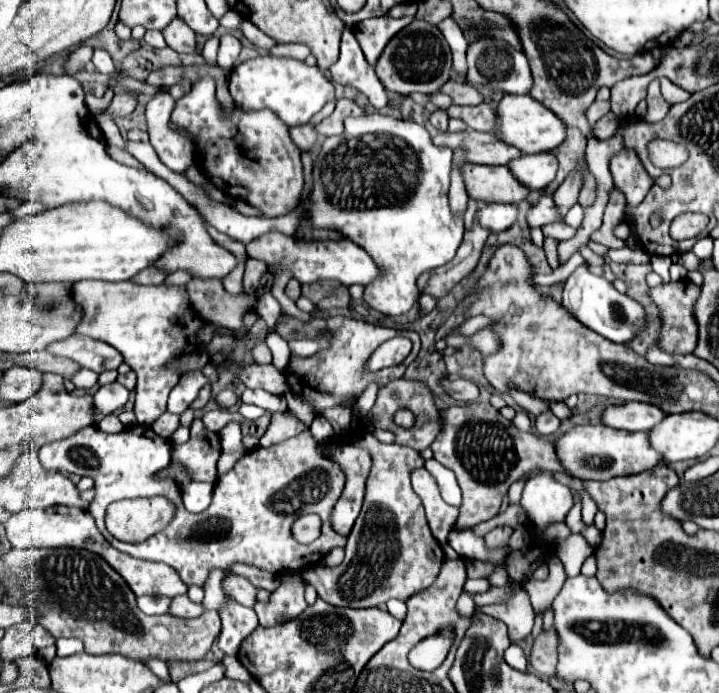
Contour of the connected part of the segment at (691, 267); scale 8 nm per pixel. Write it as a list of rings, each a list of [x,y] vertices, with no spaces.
[[[688,251],[688,253],[680,253],[680,255],[674,255],[672,259],[674,259],[676,263],[682,263],[688,271],[696,271],[696,269],[702,267],[702,259],[698,259],[692,251]]]

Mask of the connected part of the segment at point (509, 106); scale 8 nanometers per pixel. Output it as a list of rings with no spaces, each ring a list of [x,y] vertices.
[[[504,95],[496,105],[496,129],[500,141],[510,143],[522,153],[542,153],[558,147],[566,137],[566,125],[530,95]]]

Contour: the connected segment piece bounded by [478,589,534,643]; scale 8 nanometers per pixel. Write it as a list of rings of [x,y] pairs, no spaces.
[[[514,589],[514,593],[504,603],[484,605],[484,607],[478,607],[478,611],[486,613],[498,621],[504,621],[512,643],[526,639],[534,627],[534,619],[530,619],[530,615],[534,615],[534,611],[530,607],[530,597],[528,597],[526,589]]]

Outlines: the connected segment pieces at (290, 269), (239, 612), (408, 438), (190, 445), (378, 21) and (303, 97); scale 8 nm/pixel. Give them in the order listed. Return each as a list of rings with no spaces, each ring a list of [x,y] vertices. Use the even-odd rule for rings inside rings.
[[[270,231],[252,239],[246,245],[246,249],[250,257],[264,261],[268,265],[268,271],[274,273],[271,292],[280,303],[282,312],[304,323],[311,319],[311,315],[301,311],[295,301],[286,296],[284,291],[290,279],[298,279],[300,283],[314,283],[320,279],[322,281],[330,279],[330,281],[340,281],[342,285],[352,285],[352,283],[368,285],[378,275],[378,267],[372,261],[372,257],[362,247],[358,247],[356,243],[348,239],[340,239],[340,243],[308,243],[304,239],[292,239],[290,235],[284,235],[280,231]]]
[[[226,595],[226,601],[218,613],[222,619],[218,647],[227,655],[237,655],[242,639],[246,639],[246,635],[258,627],[258,619],[256,615],[250,615],[250,609],[240,607],[230,595]]]
[[[396,379],[392,383],[388,383],[386,387],[382,387],[378,391],[376,403],[370,409],[370,419],[374,423],[374,427],[390,431],[394,435],[394,443],[396,445],[404,445],[404,447],[412,447],[416,451],[424,451],[426,447],[430,447],[430,443],[434,441],[434,437],[440,433],[440,413],[434,405],[434,395],[428,391],[426,385],[416,383],[416,381],[406,381],[406,379]],[[400,409],[408,409],[414,413],[414,425],[404,429],[400,425],[394,423],[394,413]]]
[[[202,419],[190,425],[190,441],[172,447],[172,459],[182,463],[194,481],[217,480],[217,462],[220,457],[220,437],[204,427]]]
[[[382,15],[382,17],[372,17],[372,19],[364,19],[360,21],[356,27],[352,27],[364,57],[368,59],[370,65],[376,65],[376,59],[380,57],[380,53],[384,51],[386,43],[402,29],[406,27],[414,17],[390,17],[390,15]]]
[[[260,55],[232,69],[230,93],[234,103],[246,111],[268,107],[290,127],[308,123],[328,101],[334,101],[334,85],[320,73],[318,67],[308,67],[298,59],[270,55]]]

